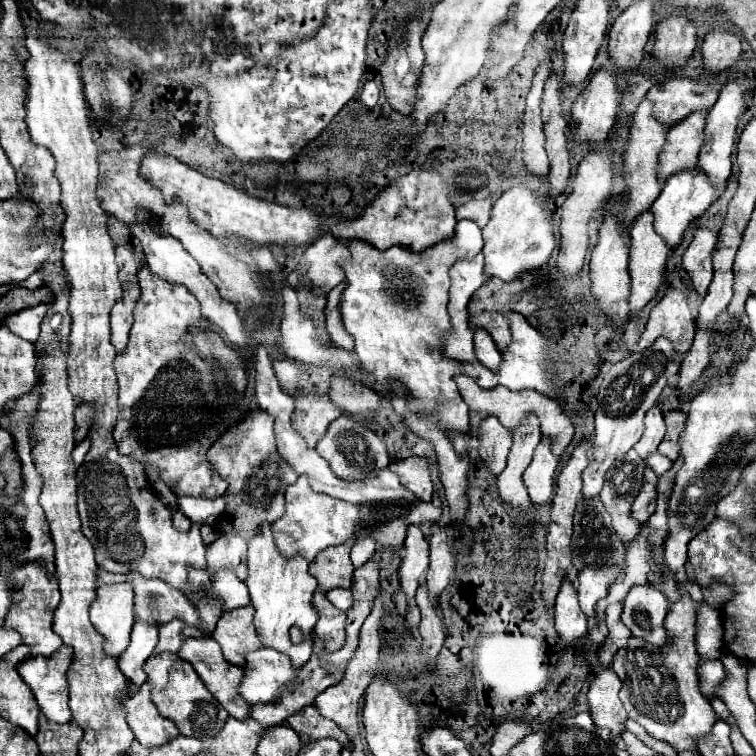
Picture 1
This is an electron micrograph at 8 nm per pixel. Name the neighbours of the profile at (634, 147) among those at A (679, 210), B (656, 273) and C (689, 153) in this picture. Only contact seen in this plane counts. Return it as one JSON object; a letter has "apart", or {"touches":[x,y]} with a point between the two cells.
{"A":{"touches":[657,197]},"B":{"touches":[640,213]},"C":{"touches":[659,155]}}

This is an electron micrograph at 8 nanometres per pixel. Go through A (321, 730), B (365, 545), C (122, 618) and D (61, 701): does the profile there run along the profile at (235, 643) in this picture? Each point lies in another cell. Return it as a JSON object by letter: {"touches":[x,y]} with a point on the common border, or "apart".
{"A":"apart","B":"apart","C":"apart","D":"apart"}

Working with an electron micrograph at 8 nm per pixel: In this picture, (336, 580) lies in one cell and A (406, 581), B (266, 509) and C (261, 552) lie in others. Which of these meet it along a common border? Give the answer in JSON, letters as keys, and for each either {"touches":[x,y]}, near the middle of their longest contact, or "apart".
{"A":"apart","B":"apart","C":{"touches":[313,575]}}

